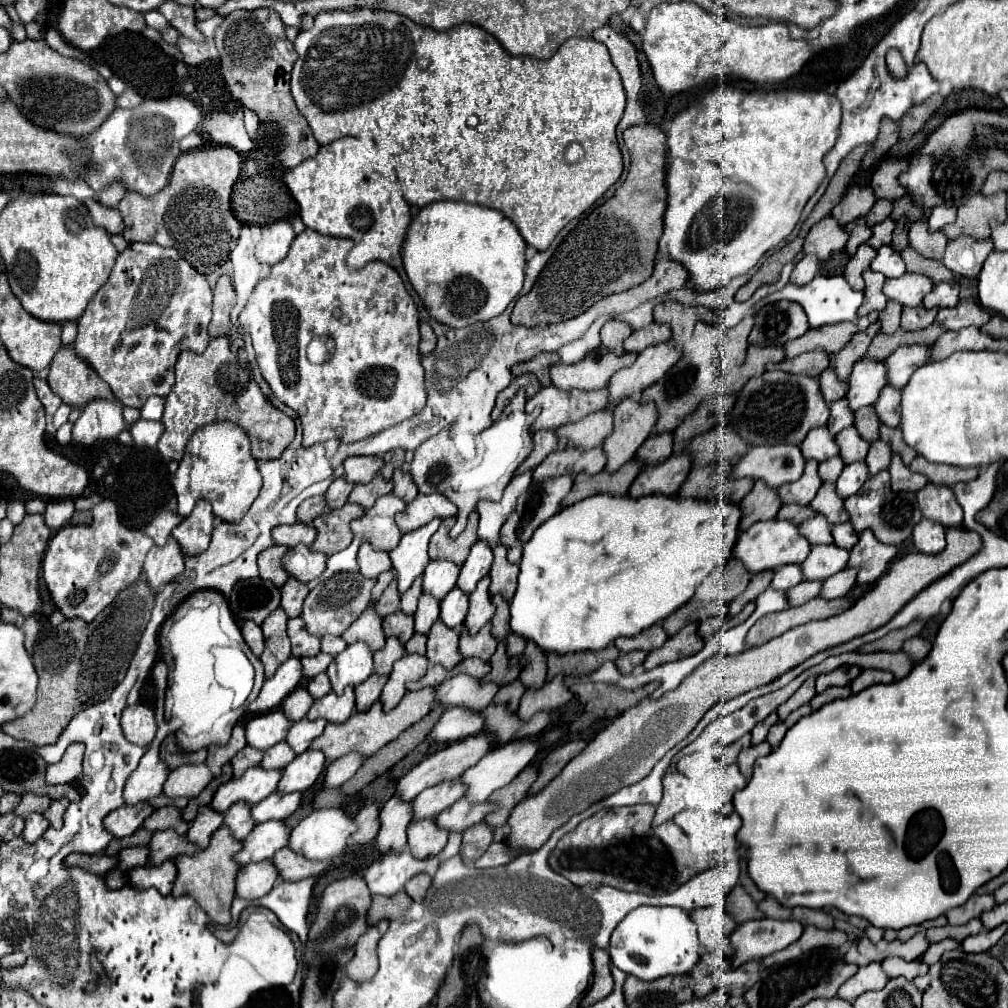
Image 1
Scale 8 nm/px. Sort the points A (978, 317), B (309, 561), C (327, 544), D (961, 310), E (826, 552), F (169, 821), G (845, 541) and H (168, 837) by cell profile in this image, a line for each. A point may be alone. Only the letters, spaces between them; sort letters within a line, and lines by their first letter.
A D
B
C
E
F
G
H

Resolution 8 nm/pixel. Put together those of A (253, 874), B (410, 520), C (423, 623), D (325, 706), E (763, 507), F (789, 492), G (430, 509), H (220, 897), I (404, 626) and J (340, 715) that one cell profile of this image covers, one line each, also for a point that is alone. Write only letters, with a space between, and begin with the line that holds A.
A
B G
C
D J
E
F
H
I

